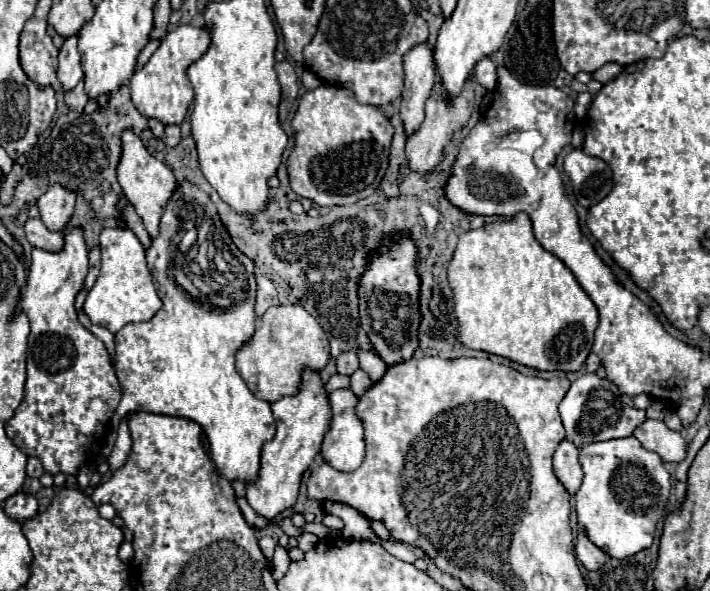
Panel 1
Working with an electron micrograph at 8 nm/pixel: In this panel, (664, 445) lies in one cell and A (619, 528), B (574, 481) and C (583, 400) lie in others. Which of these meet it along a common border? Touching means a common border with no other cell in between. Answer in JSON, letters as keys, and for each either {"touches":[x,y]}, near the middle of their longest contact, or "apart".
{"A":{"touches":[649,449]},"B":"apart","C":{"touches":[637,425]}}

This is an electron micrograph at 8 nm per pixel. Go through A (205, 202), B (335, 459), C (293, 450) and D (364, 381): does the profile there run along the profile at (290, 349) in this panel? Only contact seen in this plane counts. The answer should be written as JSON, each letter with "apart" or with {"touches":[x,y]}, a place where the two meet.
{"A":{"touches":[241,375]},"B":"apart","C":{"touches":[299,387]},"D":"apart"}

